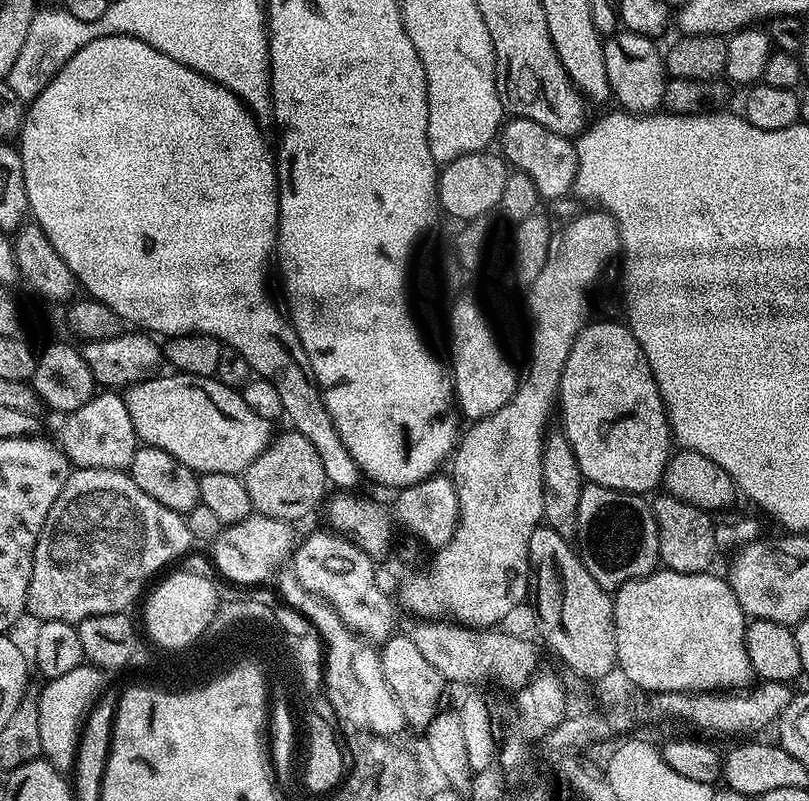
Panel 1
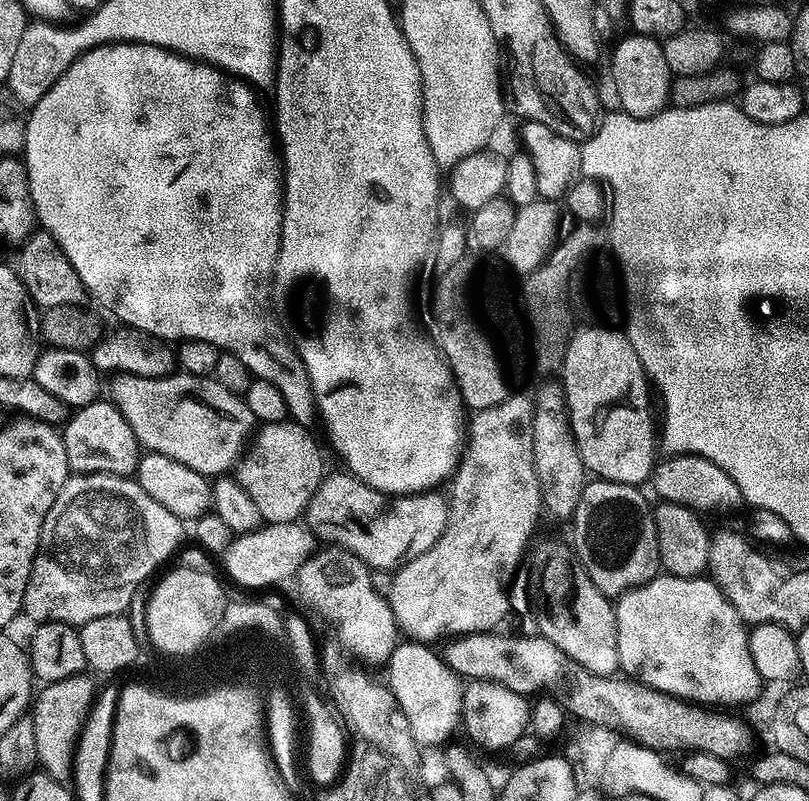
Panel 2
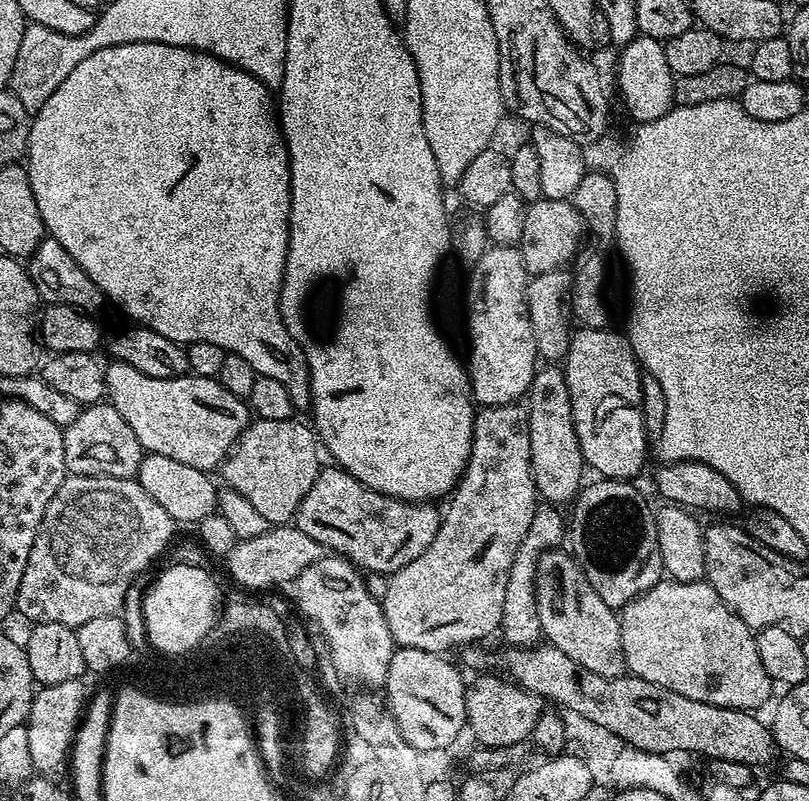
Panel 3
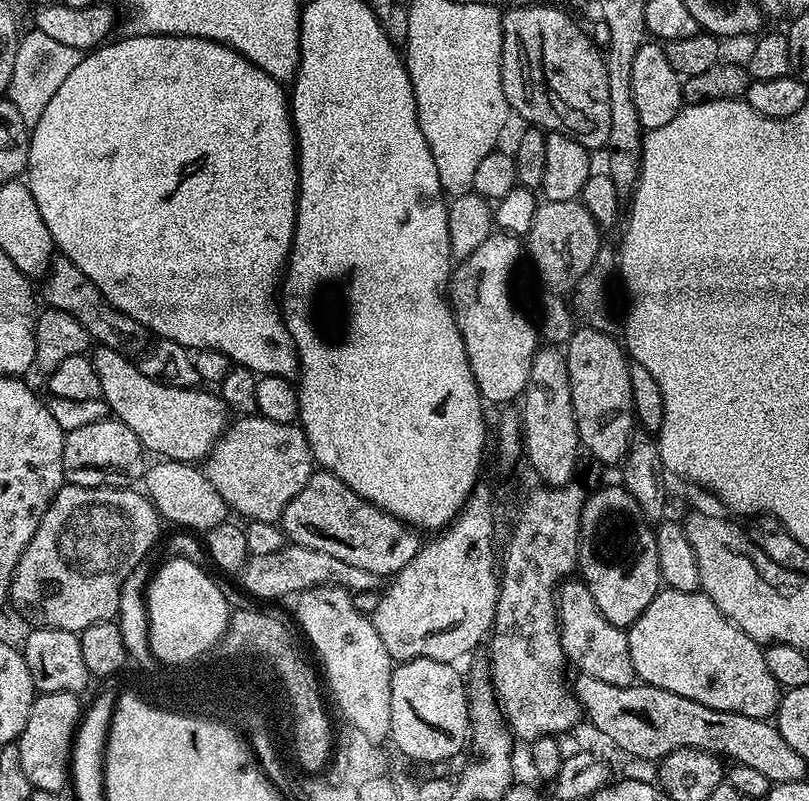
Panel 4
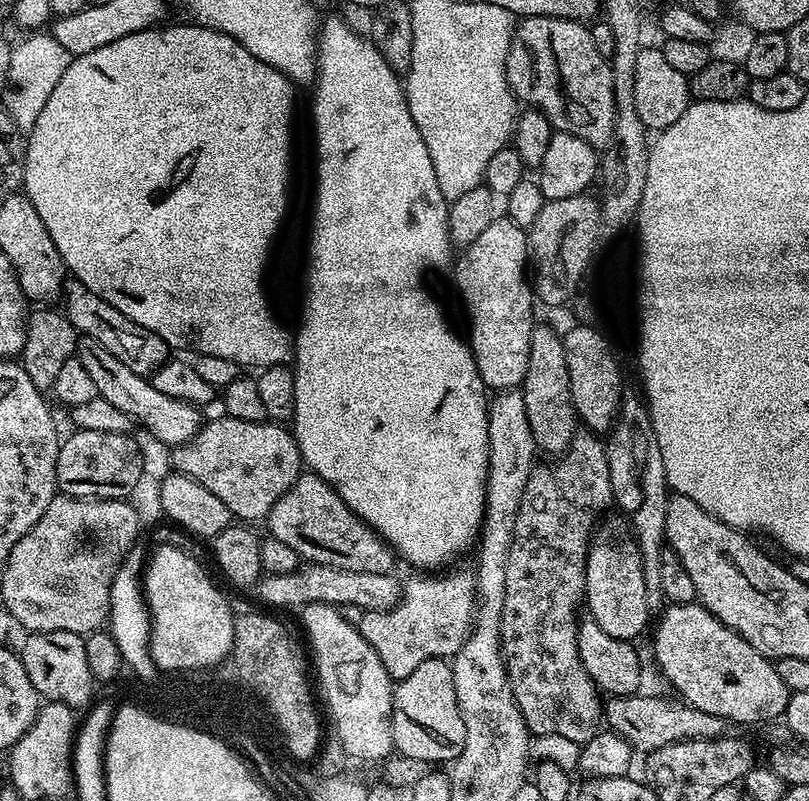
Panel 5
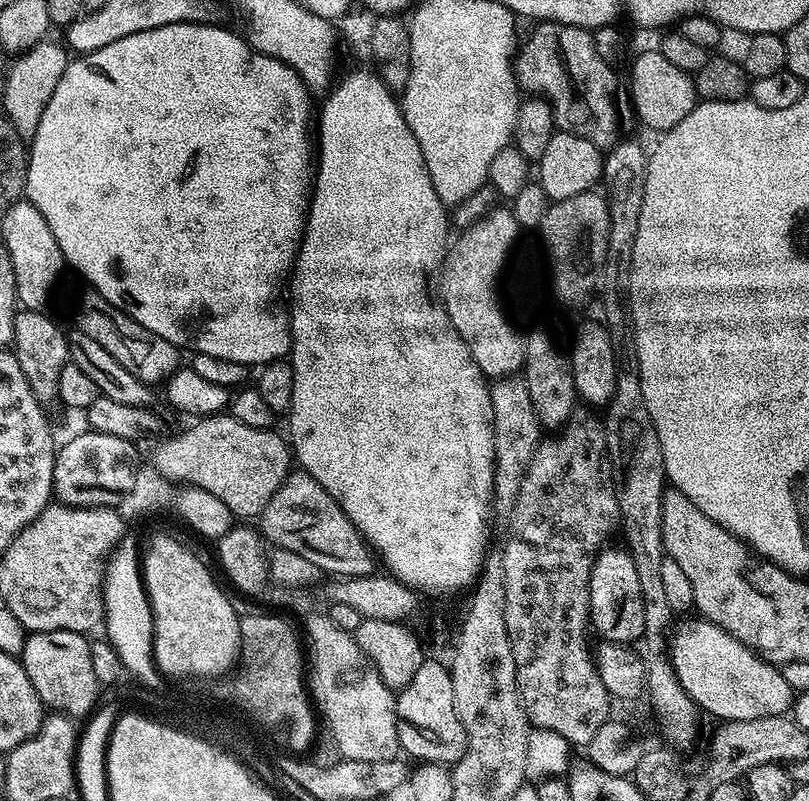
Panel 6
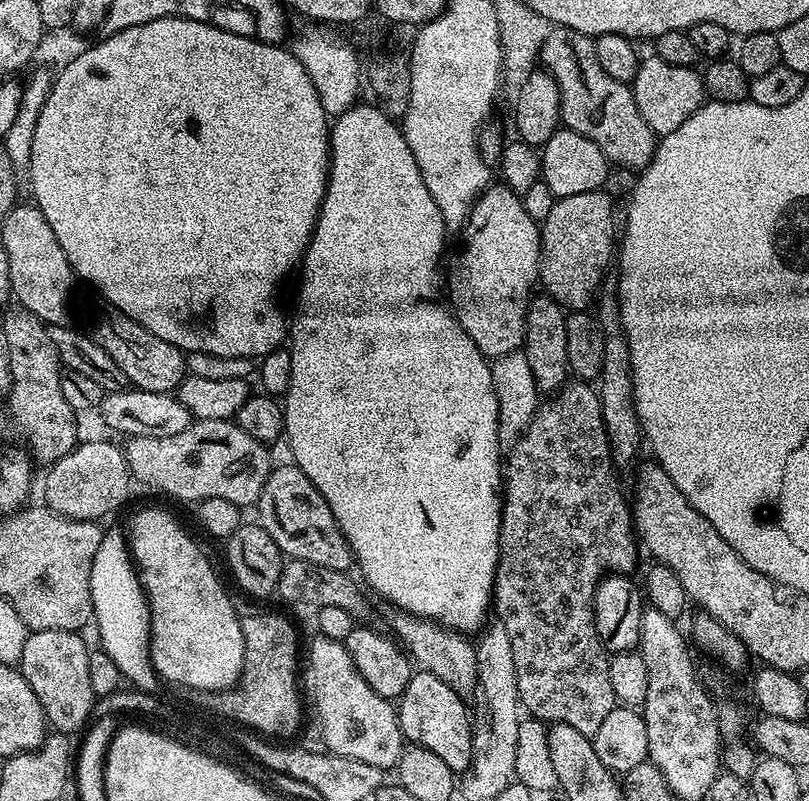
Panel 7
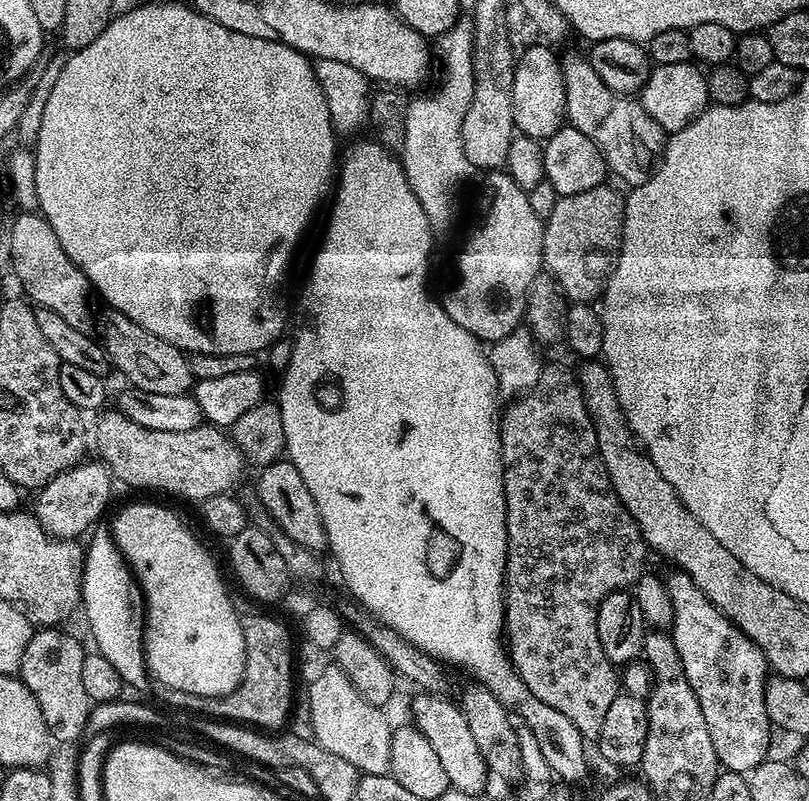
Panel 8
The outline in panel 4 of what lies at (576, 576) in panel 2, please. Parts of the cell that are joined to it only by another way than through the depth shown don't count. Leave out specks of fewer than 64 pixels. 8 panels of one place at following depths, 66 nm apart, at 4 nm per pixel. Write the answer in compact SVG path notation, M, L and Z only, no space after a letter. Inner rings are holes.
M569 578L559 585L556 598L556 617L560 620L560 641L569 665L572 664L581 676L589 676L598 682L606 682L606 686L630 686L637 683L638 677L634 670L634 662L630 662L630 646L627 631L602 618L602 610L594 602L588 587L579 578Z

